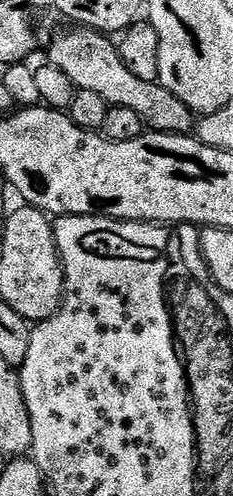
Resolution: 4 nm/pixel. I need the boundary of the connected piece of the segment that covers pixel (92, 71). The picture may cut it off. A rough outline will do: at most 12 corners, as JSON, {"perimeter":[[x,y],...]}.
{"perimeter":[[79,25],[47,62],[145,128],[187,135],[194,116],[160,82],[130,73],[119,46]]}

